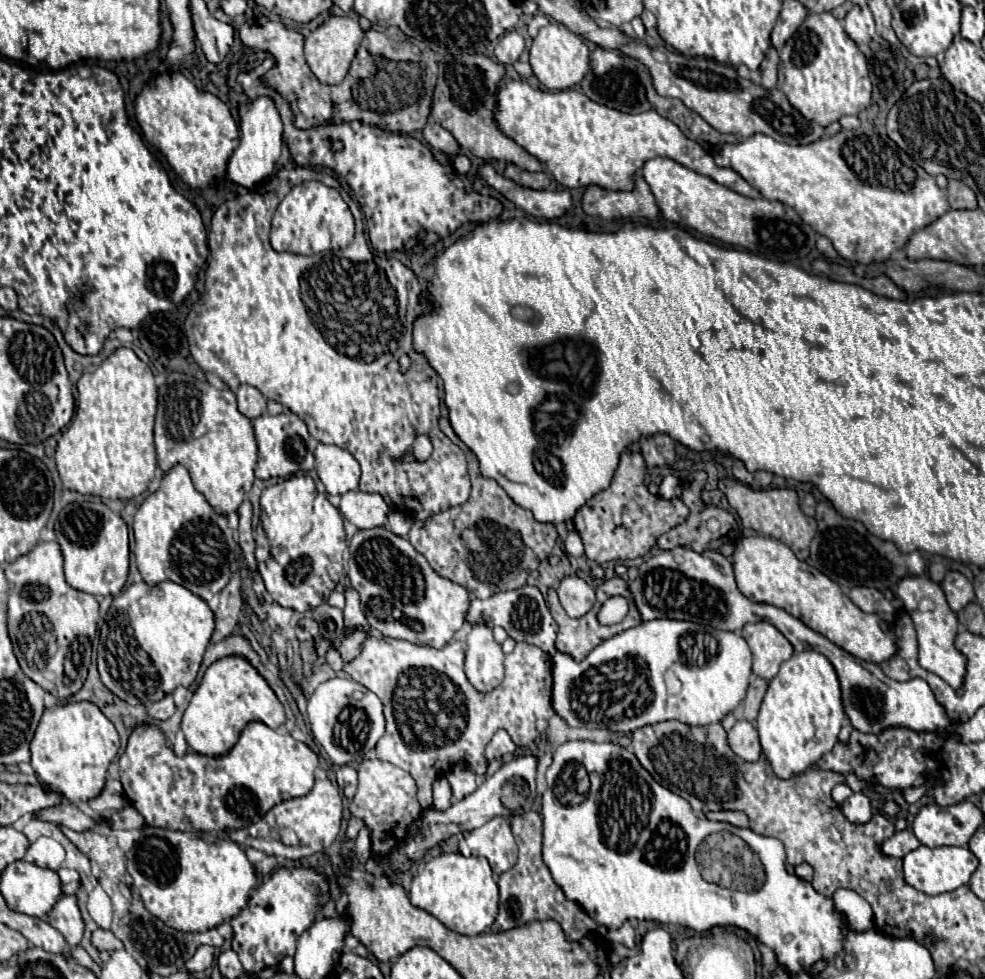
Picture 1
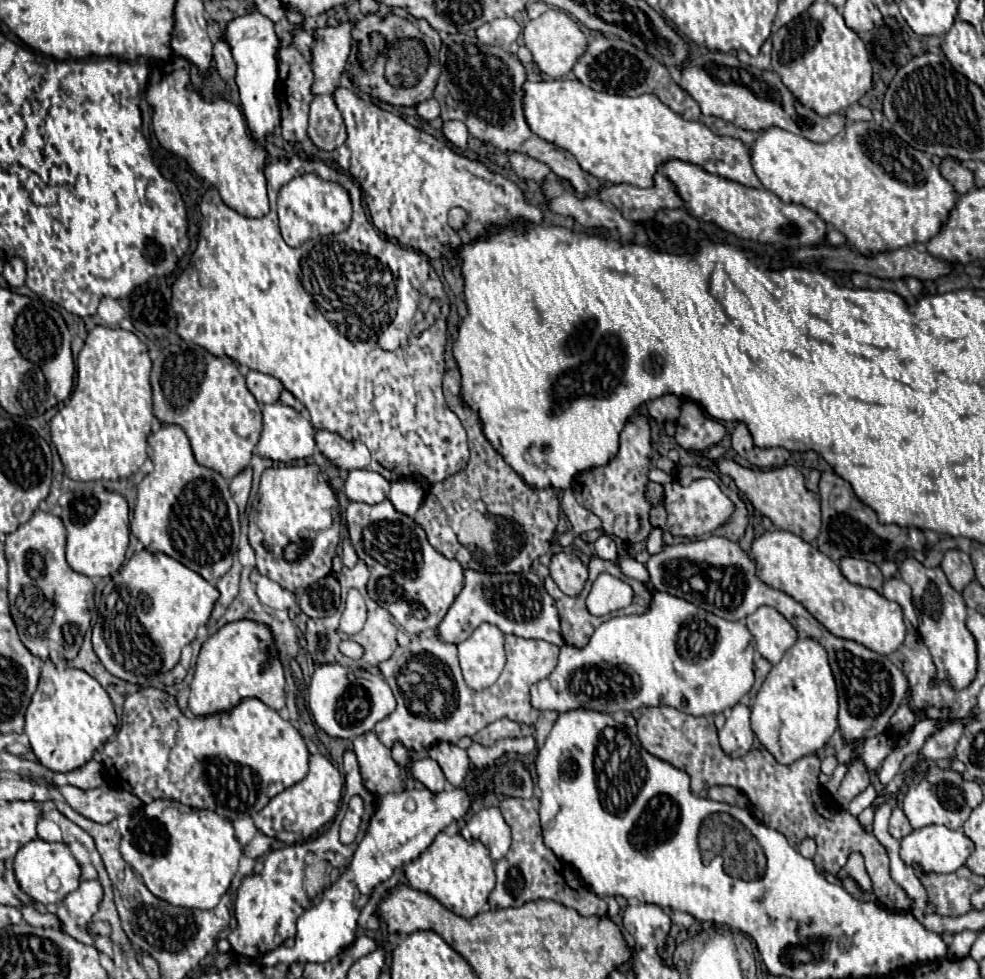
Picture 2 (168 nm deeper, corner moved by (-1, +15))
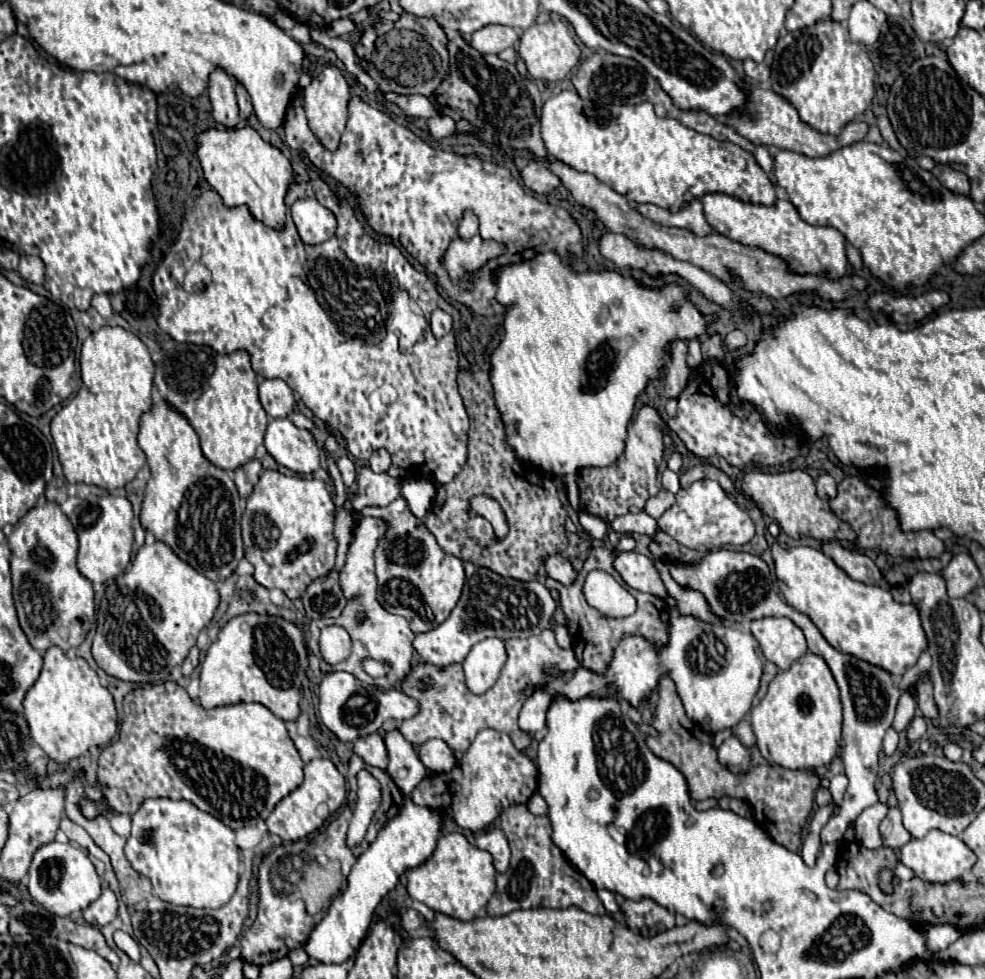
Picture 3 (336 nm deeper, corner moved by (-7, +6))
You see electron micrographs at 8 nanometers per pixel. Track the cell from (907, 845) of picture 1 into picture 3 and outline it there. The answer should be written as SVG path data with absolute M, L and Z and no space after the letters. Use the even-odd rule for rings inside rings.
M897 808L889 810L889 814L883 818L879 830L881 830L881 838L883 838L885 846L895 848L895 850L899 850L901 846L905 846L911 840L911 834L903 828L901 812Z

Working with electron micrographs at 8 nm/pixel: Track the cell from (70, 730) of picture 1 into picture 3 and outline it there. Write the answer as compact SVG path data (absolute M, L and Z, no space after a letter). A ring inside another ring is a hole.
M57 646L47 650L43 672L25 696L23 706L31 740L59 766L85 756L93 746L109 744L117 734L117 712L111 692L101 686L99 676L83 658L69 658Z

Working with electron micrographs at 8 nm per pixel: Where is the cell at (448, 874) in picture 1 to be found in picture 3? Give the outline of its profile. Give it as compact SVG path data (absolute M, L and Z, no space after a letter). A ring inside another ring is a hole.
M445 834L439 838L433 856L421 866L407 870L407 892L413 900L423 902L435 912L447 914L457 920L473 920L487 906L495 894L493 856L477 846L471 846L463 834Z

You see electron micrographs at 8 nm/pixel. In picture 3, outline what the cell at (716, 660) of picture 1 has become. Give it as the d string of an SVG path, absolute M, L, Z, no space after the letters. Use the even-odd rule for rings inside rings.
M671 608L669 642L665 646L657 646L639 634L623 636L605 672L597 674L579 666L573 676L559 686L559 692L535 690L519 714L519 726L531 734L545 730L545 714L555 696L565 696L571 702L587 696L617 698L637 708L641 702L651 698L661 676L669 676L675 682L687 718L697 722L705 732L715 734L725 728L735 728L745 718L753 696L757 694L761 672L763 660L759 656L759 642L751 632L721 622L703 622L695 616L683 616L677 608Z

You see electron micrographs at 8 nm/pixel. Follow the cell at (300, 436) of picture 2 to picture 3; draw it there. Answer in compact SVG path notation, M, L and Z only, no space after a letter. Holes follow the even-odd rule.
M275 418L267 426L265 448L277 464L299 472L311 474L319 470L321 450L309 430L297 428L289 418Z

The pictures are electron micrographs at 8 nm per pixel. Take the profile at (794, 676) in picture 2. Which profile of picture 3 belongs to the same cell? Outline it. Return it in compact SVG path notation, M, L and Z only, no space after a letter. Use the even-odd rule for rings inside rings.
M805 652L789 670L779 672L769 684L767 696L751 710L751 726L763 758L789 770L829 764L839 748L842 719L842 705L833 674L827 662L813 652Z

